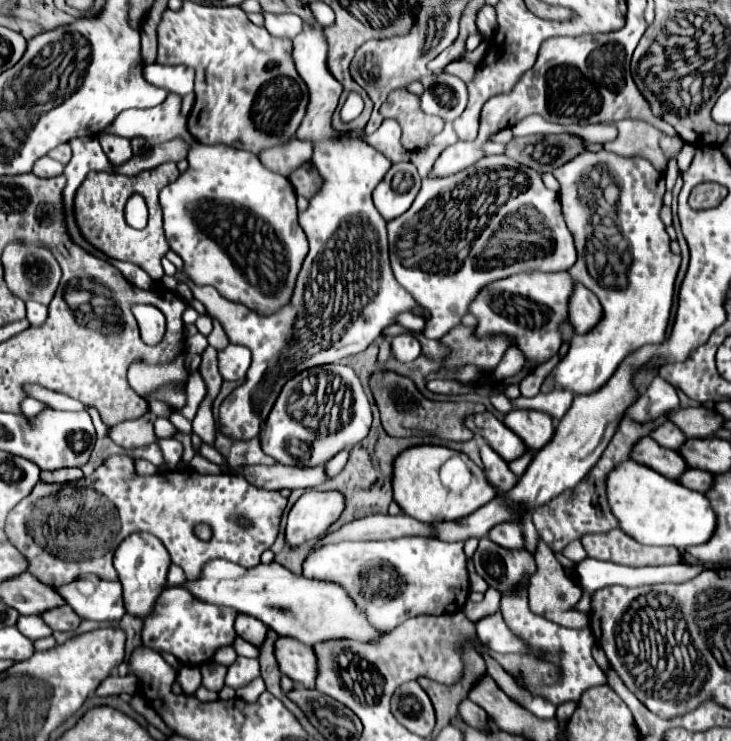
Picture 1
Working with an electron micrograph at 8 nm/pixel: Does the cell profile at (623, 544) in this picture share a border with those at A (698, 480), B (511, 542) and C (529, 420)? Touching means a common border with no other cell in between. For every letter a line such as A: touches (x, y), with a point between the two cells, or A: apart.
A: apart
B: apart
C: apart

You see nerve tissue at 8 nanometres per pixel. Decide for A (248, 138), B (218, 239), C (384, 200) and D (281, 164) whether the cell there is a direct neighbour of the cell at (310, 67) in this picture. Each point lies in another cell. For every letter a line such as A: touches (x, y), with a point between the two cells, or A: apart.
A: touches (303, 83)
B: touches (242, 302)
C: touches (372, 197)
D: touches (310, 142)

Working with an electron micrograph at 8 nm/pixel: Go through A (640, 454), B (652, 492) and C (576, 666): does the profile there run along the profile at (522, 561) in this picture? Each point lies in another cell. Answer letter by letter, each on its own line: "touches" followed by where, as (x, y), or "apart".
A: apart
B: apart
C: touches (514, 590)

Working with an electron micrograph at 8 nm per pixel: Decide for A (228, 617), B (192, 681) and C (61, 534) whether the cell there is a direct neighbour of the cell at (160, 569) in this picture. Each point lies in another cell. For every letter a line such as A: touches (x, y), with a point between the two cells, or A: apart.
A: touches (155, 603)
B: apart
C: touches (139, 532)

